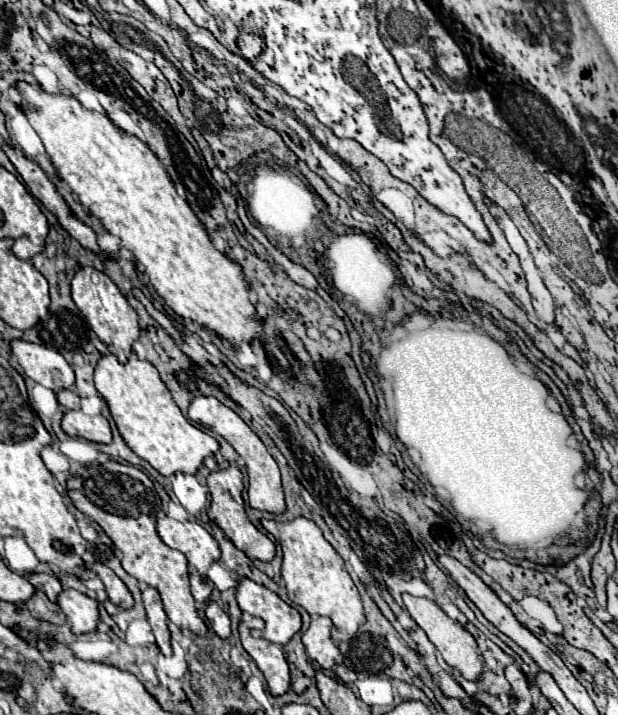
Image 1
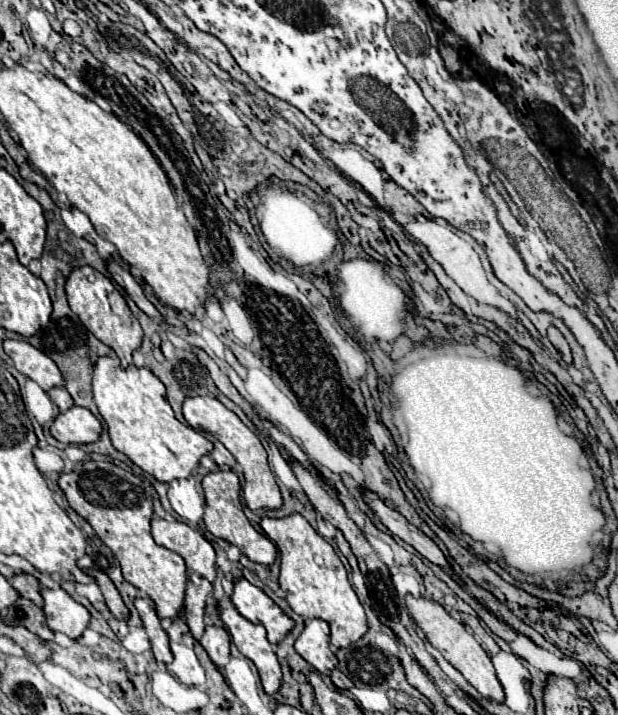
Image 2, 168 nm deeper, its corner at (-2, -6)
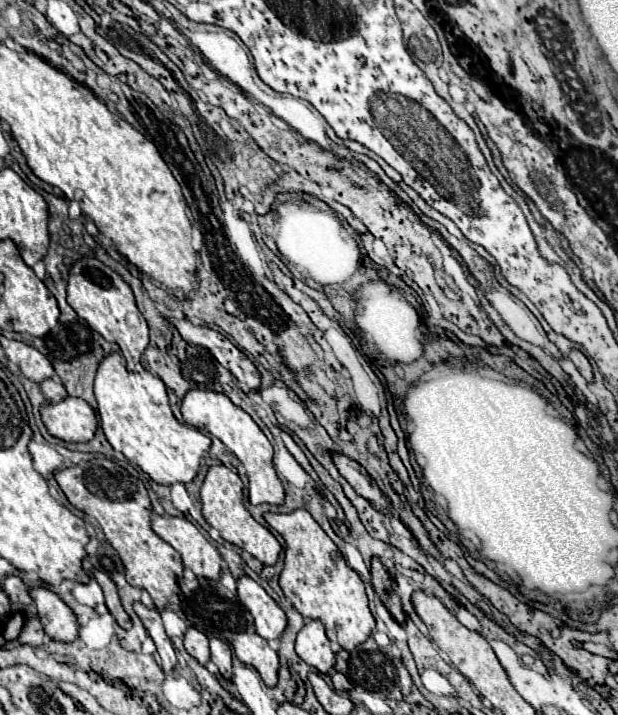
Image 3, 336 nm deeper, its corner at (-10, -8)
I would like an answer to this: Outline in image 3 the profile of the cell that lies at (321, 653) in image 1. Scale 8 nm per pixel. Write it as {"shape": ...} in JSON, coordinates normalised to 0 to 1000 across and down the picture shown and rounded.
{"shape":[[[498,867],[479,892],[479,915],[515,940],[528,943],[544,929],[544,915],[534,906],[528,878],[518,867]]]}

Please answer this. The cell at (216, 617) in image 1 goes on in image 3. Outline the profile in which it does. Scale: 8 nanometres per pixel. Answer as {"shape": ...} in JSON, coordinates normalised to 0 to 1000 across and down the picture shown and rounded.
{"shape":[[[340,892],[340,923],[353,931],[353,937],[362,948],[375,948],[375,912],[372,912],[372,901],[366,901],[366,895]]]}

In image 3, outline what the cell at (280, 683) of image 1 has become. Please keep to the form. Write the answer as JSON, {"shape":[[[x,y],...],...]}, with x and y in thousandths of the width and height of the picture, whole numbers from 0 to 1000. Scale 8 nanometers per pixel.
{"shape":[[[307,797],[298,800],[291,822],[294,822],[294,828],[288,831],[288,842],[298,850],[301,864],[307,867],[307,873],[317,876],[320,881],[333,884],[337,890],[350,890],[350,892],[366,895],[379,906],[388,926],[395,926],[401,931],[411,931],[421,940],[427,957],[443,962],[450,957],[450,934],[453,934],[450,915],[434,903],[434,898],[424,890],[414,887],[411,864],[388,845],[385,834],[375,831],[372,825],[366,825],[356,814],[333,811],[333,808],[317,808]]]}

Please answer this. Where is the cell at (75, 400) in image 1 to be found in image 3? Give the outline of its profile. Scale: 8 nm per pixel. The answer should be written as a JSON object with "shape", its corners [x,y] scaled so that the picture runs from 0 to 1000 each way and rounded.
{"shape":[[[81,529],[81,531],[71,531],[71,534],[65,537],[65,543],[68,543],[71,554],[74,554],[78,559],[84,559],[84,562],[94,562],[94,559],[104,559],[104,557],[110,554],[110,548],[107,548],[104,537],[100,537],[97,531],[91,531],[91,529]]]}

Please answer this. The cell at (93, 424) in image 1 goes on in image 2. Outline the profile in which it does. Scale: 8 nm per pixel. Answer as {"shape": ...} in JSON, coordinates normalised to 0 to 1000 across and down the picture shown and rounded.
{"shape":[[[117,568],[107,576],[97,576],[81,596],[81,607],[104,621],[142,621],[162,613],[165,593],[162,587],[133,568]]]}

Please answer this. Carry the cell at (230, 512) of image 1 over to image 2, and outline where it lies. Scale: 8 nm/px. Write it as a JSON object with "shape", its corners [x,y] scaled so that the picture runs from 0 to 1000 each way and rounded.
{"shape":[[[375,657],[340,660],[340,663],[333,663],[327,669],[327,683],[330,683],[330,694],[333,694],[333,710],[330,710],[330,733],[333,733],[333,738],[350,752],[359,752],[359,755],[385,764],[388,772],[398,775],[408,786],[440,789],[447,783],[447,764],[427,747],[414,744],[408,738],[408,733],[401,730],[401,724],[395,722],[392,705],[388,705],[388,674],[385,674],[385,666]]]}

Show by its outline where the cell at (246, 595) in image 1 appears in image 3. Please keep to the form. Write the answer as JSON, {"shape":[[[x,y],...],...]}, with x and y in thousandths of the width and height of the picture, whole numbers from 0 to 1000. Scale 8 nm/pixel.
{"shape":[[[405,806],[385,808],[385,836],[408,856],[414,884],[424,892],[440,895],[440,892],[453,892],[460,887],[463,873],[466,873],[460,853]]]}

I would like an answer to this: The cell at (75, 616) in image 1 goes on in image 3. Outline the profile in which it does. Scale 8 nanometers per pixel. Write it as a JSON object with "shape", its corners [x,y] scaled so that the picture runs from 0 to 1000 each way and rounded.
{"shape":[[[55,822],[55,825],[49,825],[49,834],[55,836],[61,862],[71,873],[74,887],[84,895],[120,898],[126,892],[123,859],[107,842],[97,839],[94,831],[87,831],[78,822]]]}

